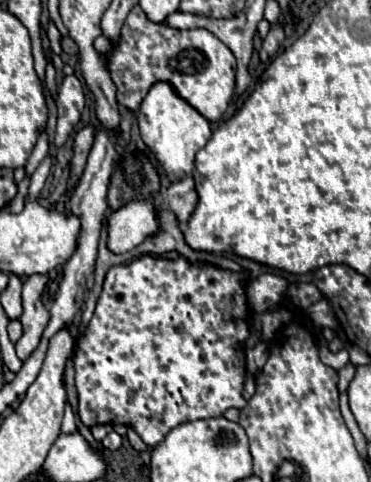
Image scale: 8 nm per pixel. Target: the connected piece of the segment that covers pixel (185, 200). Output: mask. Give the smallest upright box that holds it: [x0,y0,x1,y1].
[165,177,197,227]

